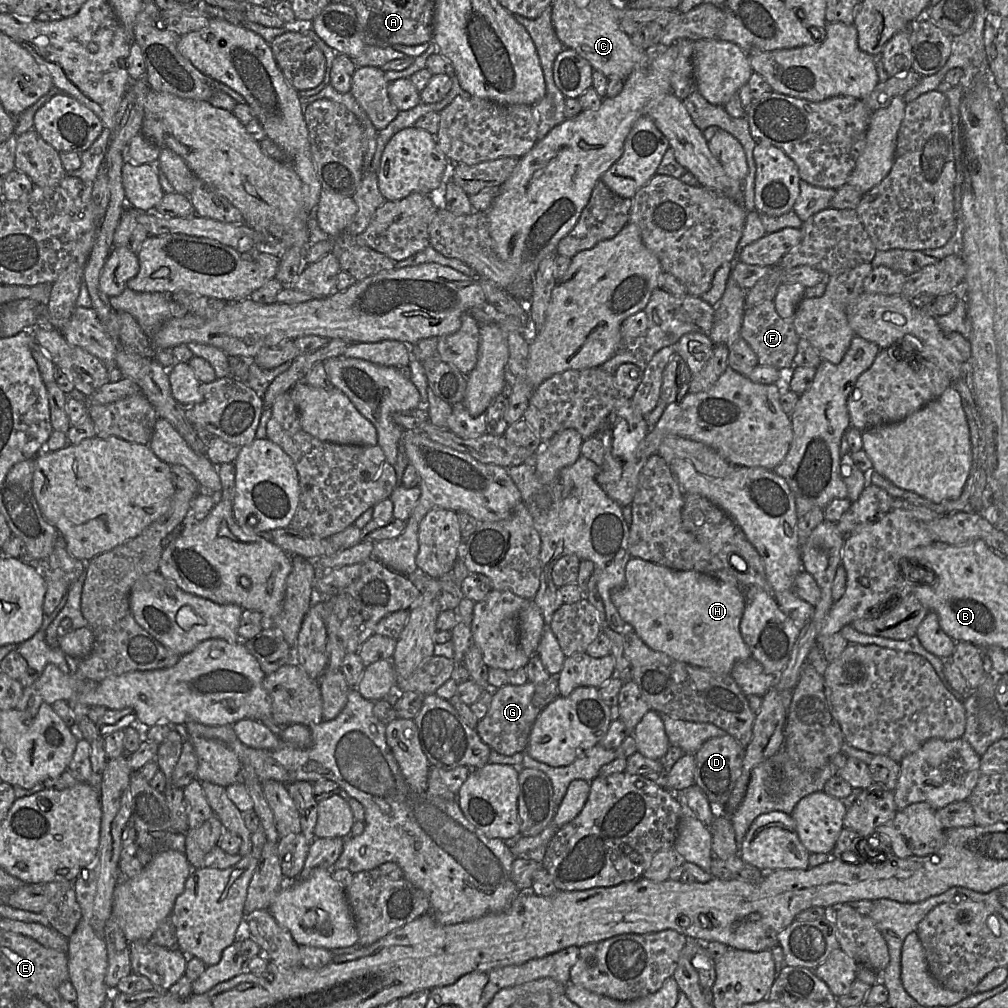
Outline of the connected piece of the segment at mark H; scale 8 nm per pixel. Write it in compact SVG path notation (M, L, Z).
M631 557L625 568L625 583L622 587L612 591L611 601L616 607L622 620L632 627L632 631L635 632L649 648L665 653L677 661L726 675L731 673L731 670L736 662L748 659L752 656L750 649L742 639L739 628L745 607L744 591L707 574L696 571L675 570L640 558Z

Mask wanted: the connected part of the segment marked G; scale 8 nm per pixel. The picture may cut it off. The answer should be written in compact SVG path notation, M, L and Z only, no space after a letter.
M550 676L543 683L527 681L523 685L506 684L493 690L489 709L475 728L481 740L492 750L505 756L526 751L535 720L541 711L559 696L557 682L557 676Z

